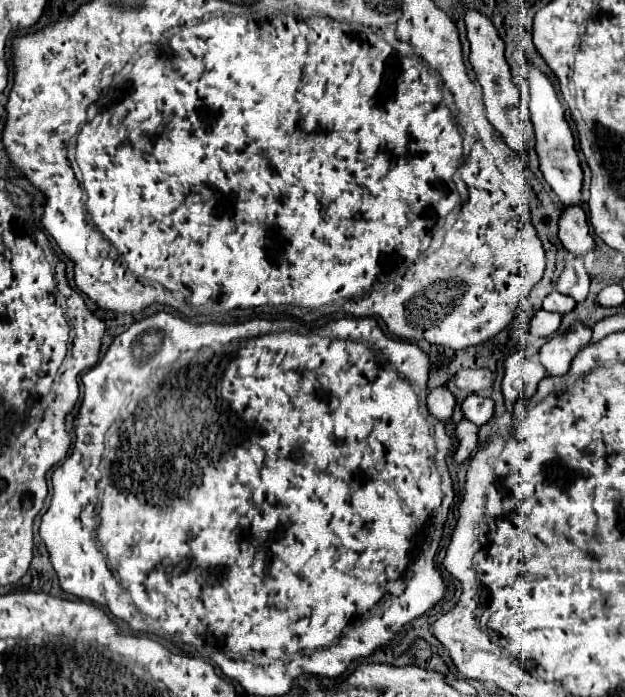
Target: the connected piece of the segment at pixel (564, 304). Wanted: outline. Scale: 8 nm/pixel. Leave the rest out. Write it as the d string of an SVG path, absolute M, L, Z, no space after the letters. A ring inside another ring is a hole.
M553 292L553 294L549 294L549 296L543 300L543 308L545 308L547 312L567 314L567 312L571 312L571 310L575 308L575 302L573 302L573 298L569 298L569 296L561 296L559 292Z

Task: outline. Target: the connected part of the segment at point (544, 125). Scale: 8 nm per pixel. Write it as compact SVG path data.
M531 62L525 64L525 78L529 82L529 110L531 110L531 122L535 126L535 138L537 138L535 150L539 154L541 172L543 172L547 184L559 196L563 206L579 204L581 188L583 188L583 170L581 170L581 162L579 162L579 156L575 150L575 138L573 138L571 126L565 120L563 106L557 100L551 80L543 72L539 72L535 66L531 66Z

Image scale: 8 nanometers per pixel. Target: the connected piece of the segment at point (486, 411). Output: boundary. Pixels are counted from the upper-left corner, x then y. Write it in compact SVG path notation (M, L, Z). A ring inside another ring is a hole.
M471 394L463 404L463 416L467 420L471 420L477 426L487 424L493 418L493 400L489 396L481 396L481 394Z

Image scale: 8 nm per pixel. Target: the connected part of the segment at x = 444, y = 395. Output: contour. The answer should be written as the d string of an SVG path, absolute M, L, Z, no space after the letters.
M445 386L435 388L427 396L427 406L429 406L429 412L439 420L449 420L455 408L455 396Z

